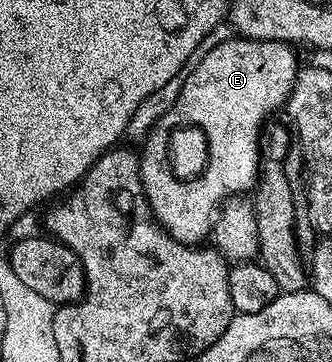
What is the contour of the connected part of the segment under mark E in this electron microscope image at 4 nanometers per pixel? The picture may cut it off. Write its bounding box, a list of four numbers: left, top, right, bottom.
[138,36,298,246]

